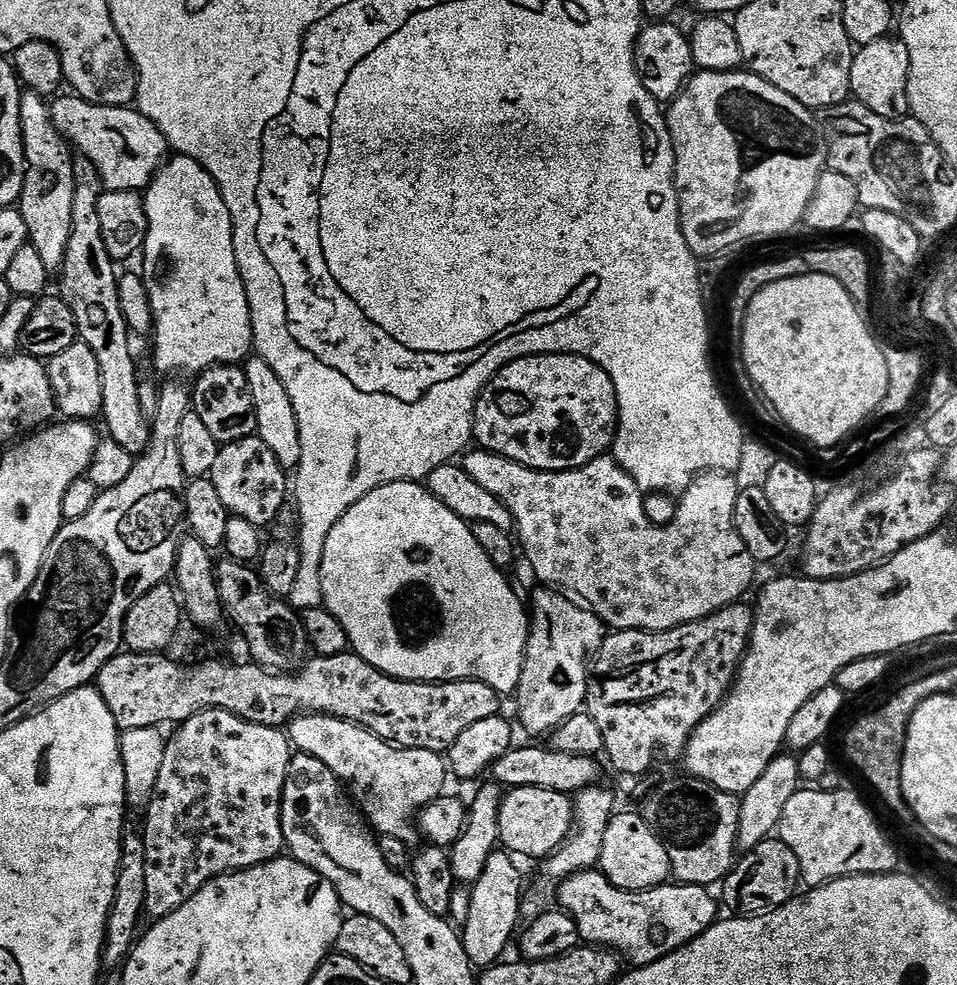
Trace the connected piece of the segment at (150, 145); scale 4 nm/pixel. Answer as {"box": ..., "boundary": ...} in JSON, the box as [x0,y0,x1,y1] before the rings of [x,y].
{"box":[51,94,170,192],"boundary":[[[75,94],[64,95],[57,95],[51,101],[52,122],[69,145],[94,166],[100,175],[100,184],[109,192],[140,192],[147,189],[170,152],[158,126],[154,126],[150,118],[132,106],[115,108],[91,104]]]}

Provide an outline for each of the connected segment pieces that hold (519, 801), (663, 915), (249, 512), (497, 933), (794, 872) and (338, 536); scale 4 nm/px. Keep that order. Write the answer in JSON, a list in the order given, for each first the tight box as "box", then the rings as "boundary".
[{"box":[499,788,573,858],"boundary":[[[541,788],[511,789],[500,802],[499,843],[517,857],[543,858],[552,855],[560,847],[560,843],[572,833],[573,803],[573,797],[566,792]]]},{"box":[555,870,718,968],"boundary":[[[599,870],[575,872],[558,885],[555,899],[559,907],[576,922],[585,945],[611,950],[637,968],[658,962],[674,950],[689,944],[716,923],[718,900],[703,884],[669,882],[649,892],[627,892],[610,883]]]},{"box":[210,435,290,526],"boundary":[[[258,435],[223,445],[218,454],[218,462],[214,462],[210,473],[214,490],[218,490],[228,513],[246,518],[246,522],[257,526],[274,523],[276,515],[283,510],[284,499],[290,496],[290,480],[286,477],[285,468]]]},{"box":[462,851,522,969],"boundary":[[[493,851],[490,862],[486,862],[486,870],[482,870],[482,878],[478,878],[475,884],[471,885],[470,918],[466,918],[466,926],[462,929],[462,939],[464,941],[464,957],[467,958],[473,969],[491,968],[503,957],[500,955],[507,950],[511,940],[513,943],[514,937],[517,935],[516,923],[521,923],[522,920],[520,915],[522,891],[520,892],[520,872],[516,869],[515,862],[517,863],[507,851]]]},{"box":[722,838,802,918],"boundary":[[[769,838],[758,846],[751,848],[749,852],[743,853],[735,861],[732,871],[728,873],[722,884],[722,889],[724,888],[724,900],[722,896],[722,904],[723,907],[725,904],[732,911],[729,913],[739,914],[744,918],[767,914],[774,911],[775,908],[780,908],[783,904],[789,904],[797,895],[798,889],[796,887],[801,887],[801,884],[802,877],[800,867],[798,866],[798,858],[794,858],[792,851],[780,839]]]},{"box":[322,482,530,698],"boundary":[[[390,482],[386,486],[378,486],[378,490],[370,490],[366,498],[354,502],[346,514],[330,530],[324,543],[322,554],[322,594],[323,607],[338,618],[342,630],[346,630],[351,651],[361,656],[370,666],[374,666],[387,676],[396,680],[414,680],[417,682],[439,682],[441,680],[477,680],[486,682],[501,697],[508,698],[515,693],[518,682],[522,678],[524,669],[524,651],[528,645],[530,631],[530,612],[522,601],[516,597],[512,584],[505,573],[486,558],[486,550],[478,546],[478,538],[474,538],[469,521],[458,518],[454,510],[442,506],[434,494],[428,492],[427,487],[420,482]]]}]

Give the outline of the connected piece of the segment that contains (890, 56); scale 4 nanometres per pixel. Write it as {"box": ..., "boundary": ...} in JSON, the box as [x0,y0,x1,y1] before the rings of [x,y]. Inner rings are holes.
{"box":[850,34,910,120],"boundary":[[[889,34],[878,42],[861,44],[855,49],[850,66],[851,95],[856,103],[874,110],[882,118],[902,120],[909,115],[908,79],[910,78],[910,50],[903,40]]]}

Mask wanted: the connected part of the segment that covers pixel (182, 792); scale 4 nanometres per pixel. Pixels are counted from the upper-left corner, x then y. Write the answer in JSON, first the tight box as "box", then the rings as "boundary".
{"box":[142,708,294,918],"boundary":[[[207,708],[173,732],[176,733],[169,735],[164,745],[162,770],[158,770],[158,782],[146,809],[148,817],[142,825],[146,842],[144,910],[152,918],[178,910],[178,906],[194,898],[206,882],[228,872],[240,872],[275,860],[286,848],[280,811],[286,770],[294,755],[287,731],[255,724],[221,708]]]}

